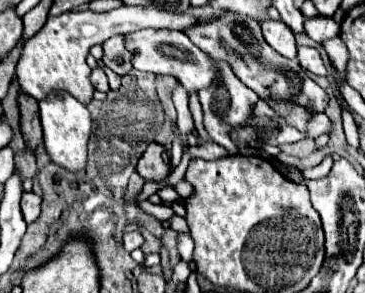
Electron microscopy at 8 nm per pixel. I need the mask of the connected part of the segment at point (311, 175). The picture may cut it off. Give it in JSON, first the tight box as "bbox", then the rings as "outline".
{"bbox":[299,156,333,180],"outline":[[[327,156],[319,166],[315,166],[315,168],[303,168],[303,170],[299,170],[301,172],[301,176],[303,178],[309,178],[309,180],[315,180],[315,178],[323,178],[329,170],[331,170],[331,166],[333,166],[333,158],[331,156]]]}

